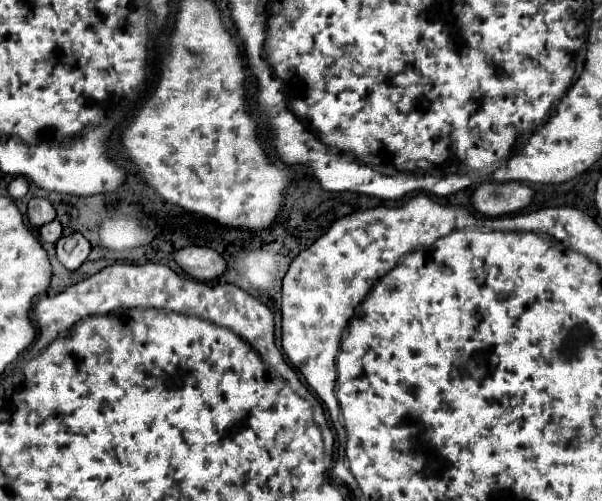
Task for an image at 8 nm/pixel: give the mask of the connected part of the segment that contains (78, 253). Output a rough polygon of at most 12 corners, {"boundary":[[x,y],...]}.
{"boundary":[[79,232],[57,242],[57,258],[67,270],[77,270],[91,252]]}

